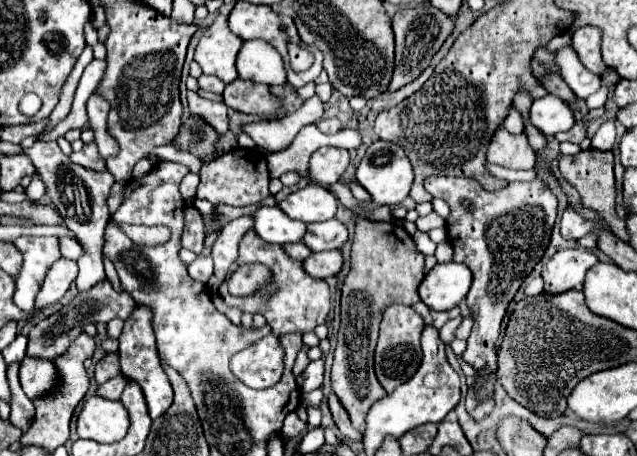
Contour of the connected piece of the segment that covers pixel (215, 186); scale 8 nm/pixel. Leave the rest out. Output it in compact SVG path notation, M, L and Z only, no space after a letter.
M238 148L238 150L230 150L218 158L214 158L212 162L204 162L202 170L200 170L200 184L198 184L198 198L206 198L212 204L230 204L230 206L250 206L250 204L258 204L264 198L270 196L268 192L268 168L266 168L266 160L262 154L258 154L256 150L246 150L246 148Z

